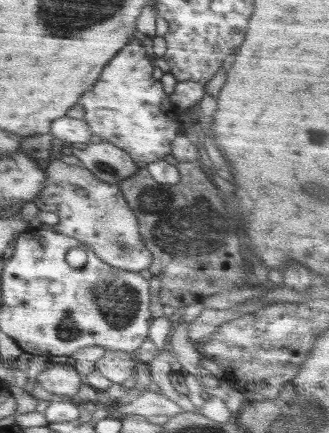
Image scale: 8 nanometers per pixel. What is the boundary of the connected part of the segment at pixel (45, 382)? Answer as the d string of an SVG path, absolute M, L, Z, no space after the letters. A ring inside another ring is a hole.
M49 362L47 368L37 376L37 384L55 396L76 396L83 378L71 365Z

